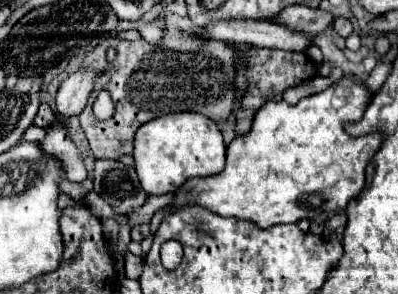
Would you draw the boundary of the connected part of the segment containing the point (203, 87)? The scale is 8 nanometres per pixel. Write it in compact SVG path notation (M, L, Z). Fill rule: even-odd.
M166 28L166 36L164 36L164 42L152 46L148 44L146 40L120 40L116 36L112 38L106 38L102 44L98 44L86 58L84 58L84 66L96 66L96 70L100 70L100 82L96 84L94 92L90 94L88 98L88 106L82 110L80 114L80 124L84 128L84 134L90 142L90 148L94 152L96 158L108 158L108 160L118 160L120 156L124 154L132 154L132 148L134 148L134 134L136 130L158 118L158 116L164 116L164 114L170 114L170 112L200 112L212 120L226 120L230 114L232 114L232 108L234 108L234 102L236 102L236 84L234 84L234 78L236 78L236 50L222 42L222 40L198 40L198 38L192 38L188 34L182 34L180 30L176 28ZM108 48L114 48L118 52L118 60L116 60L116 66L112 68L104 58L106 58L106 50ZM100 90L108 90L114 104L116 104L116 112L112 116L114 124L102 124L94 118L92 114L92 104L98 96Z

